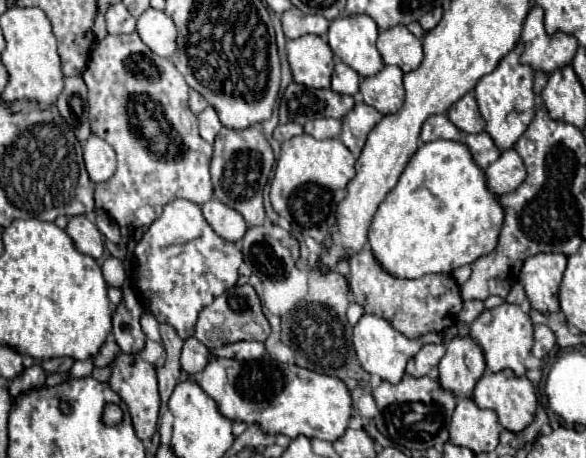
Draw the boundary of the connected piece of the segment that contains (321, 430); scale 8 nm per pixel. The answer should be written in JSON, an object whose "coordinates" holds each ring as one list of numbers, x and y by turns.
{"coordinates":[[214,358,204,368,200,386,216,402,218,412,222,416,226,416,232,422,258,424,264,434,272,434,272,436,274,434,284,434,288,438,306,436,306,438,320,438,320,440,334,442,344,434,344,430,348,428,348,420,352,416,352,400,344,382,332,376,304,370,296,364,280,364,276,360,238,362,238,360,228,360,228,358]]}

